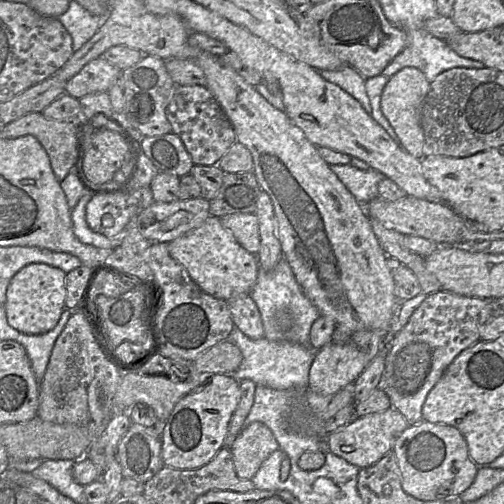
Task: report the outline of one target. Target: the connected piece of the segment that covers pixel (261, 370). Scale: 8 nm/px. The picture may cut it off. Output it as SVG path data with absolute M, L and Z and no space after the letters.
M235 326L226 340L238 346L243 354L239 368L230 373L237 381L249 379L257 385L278 390L308 389L309 372L317 350L290 341L269 341L266 338L253 340Z

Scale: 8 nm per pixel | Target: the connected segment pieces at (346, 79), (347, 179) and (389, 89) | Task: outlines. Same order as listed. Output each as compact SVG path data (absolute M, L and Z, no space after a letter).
M343 65L336 70L322 70L319 72L325 80L336 84L353 96L365 111L371 115L372 108L365 86L366 78L357 70L349 65Z
M351 164L330 165L330 168L361 204L379 197L378 184L385 178L382 173L372 168L360 170Z
M404 67L391 76L381 96L381 110L398 136L399 144L410 155L422 159L425 136L421 126L421 107L430 83L423 72L415 67Z

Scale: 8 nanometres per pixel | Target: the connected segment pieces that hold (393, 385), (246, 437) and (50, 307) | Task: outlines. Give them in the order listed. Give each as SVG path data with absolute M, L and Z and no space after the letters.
M437 291L430 294L421 305L415 310L415 312L410 317L406 326L402 329L393 329L391 336L389 337L389 345L387 346L385 352L385 368L380 380L378 389L383 390L390 399L391 407L399 411L407 420L409 425L416 425L423 421L422 408L428 393L436 385L439 379L442 377L446 369L453 362L453 360L466 348L472 346L473 344L480 341L480 329L485 325L493 316L495 316L499 311L503 311L503 307L498 303L502 301L494 301L483 298L476 297L465 297L454 294L448 291Z
M262 422L245 425L230 447L237 475L241 479L251 480L262 463L278 448L279 444L267 425Z
M31 263L20 269L7 288L4 306L8 323L16 330L31 335L53 329L66 309L66 274L60 268L45 263Z

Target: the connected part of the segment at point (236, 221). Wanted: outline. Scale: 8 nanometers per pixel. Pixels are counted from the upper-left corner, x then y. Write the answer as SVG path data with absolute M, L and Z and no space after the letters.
M230 214L220 218L226 228L251 254L257 256L260 249L259 220L255 214Z

